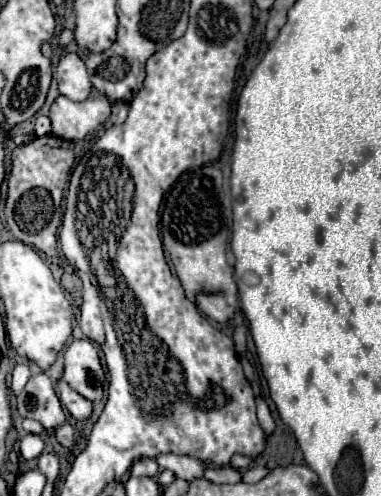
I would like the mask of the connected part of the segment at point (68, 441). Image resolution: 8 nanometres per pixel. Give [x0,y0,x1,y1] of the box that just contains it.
[56,424,74,448]

